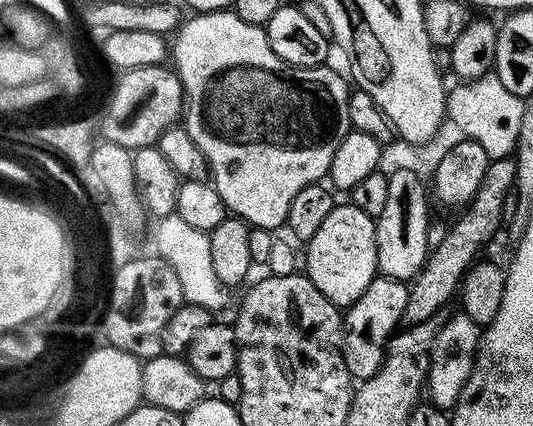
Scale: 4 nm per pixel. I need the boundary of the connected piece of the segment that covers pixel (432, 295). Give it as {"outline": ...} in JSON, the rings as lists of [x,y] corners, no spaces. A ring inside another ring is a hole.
{"outline":[[[514,158],[490,160],[475,197],[469,206],[458,214],[460,216],[457,221],[446,228],[441,241],[432,246],[425,259],[423,269],[408,286],[407,306],[401,318],[401,324],[404,328],[422,324],[423,321],[440,314],[452,297],[454,299],[465,273],[476,262],[479,249],[496,233],[499,225],[502,226],[503,203],[514,190],[514,179]]]}

